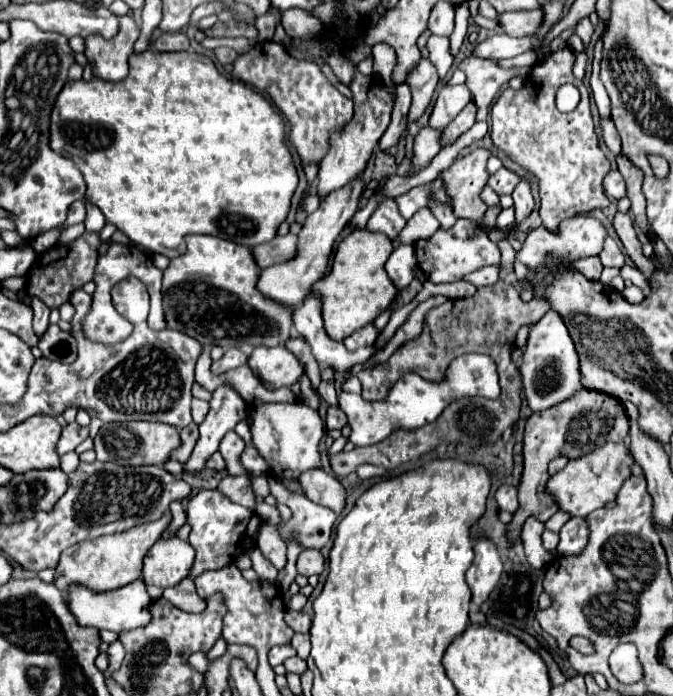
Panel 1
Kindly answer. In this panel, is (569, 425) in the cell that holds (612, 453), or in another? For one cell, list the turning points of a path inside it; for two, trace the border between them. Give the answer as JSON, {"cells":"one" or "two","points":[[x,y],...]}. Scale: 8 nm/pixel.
{"cells":"two","points":[[570,460],[575,458],[582,458],[582,455],[589,454],[589,452],[595,450],[597,446],[605,446],[605,444],[609,442],[626,442]]}

